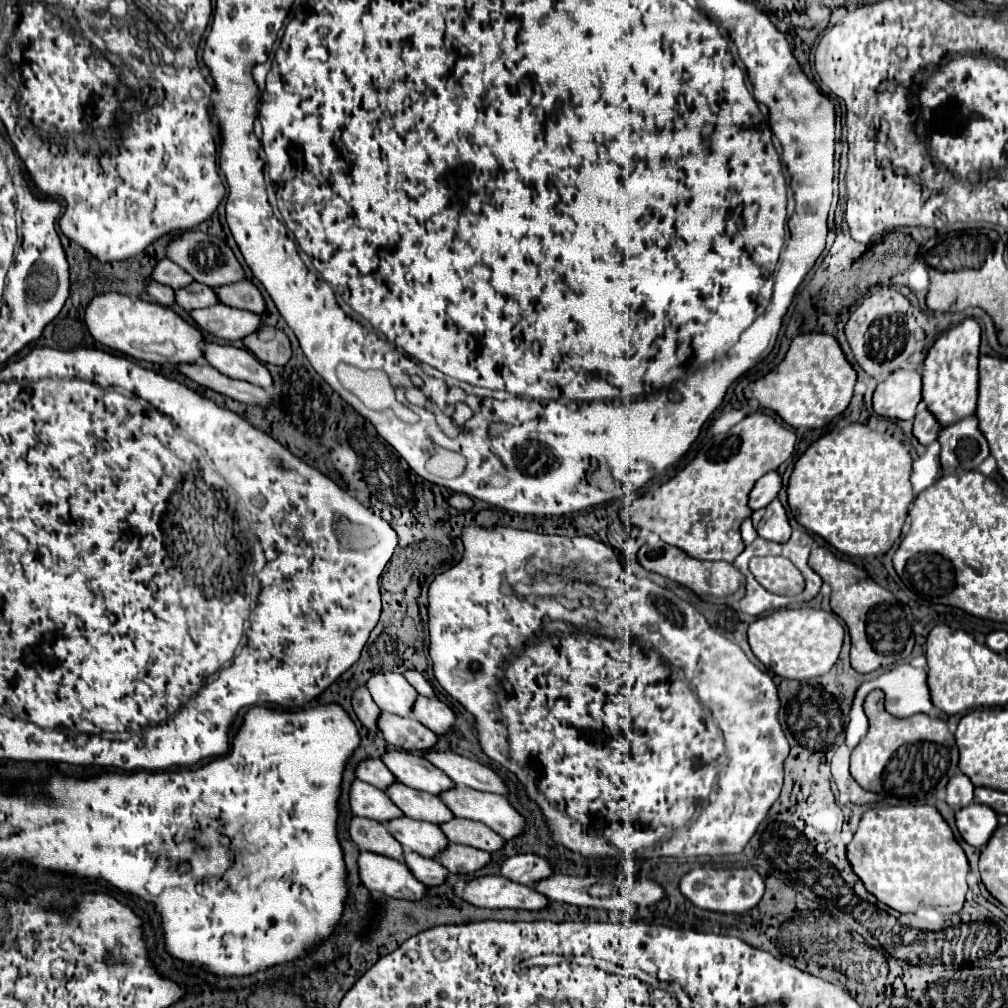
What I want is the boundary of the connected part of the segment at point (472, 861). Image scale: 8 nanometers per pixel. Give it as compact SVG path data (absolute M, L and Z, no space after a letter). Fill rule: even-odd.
M448 844L444 852L436 854L436 860L452 874L474 874L482 866L488 864L490 854L472 846L462 846L462 844Z

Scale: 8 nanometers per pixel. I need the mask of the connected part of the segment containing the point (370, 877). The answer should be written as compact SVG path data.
M360 852L358 874L370 892L380 892L384 896L402 900L420 900L426 896L426 886L412 876L404 862L380 854Z

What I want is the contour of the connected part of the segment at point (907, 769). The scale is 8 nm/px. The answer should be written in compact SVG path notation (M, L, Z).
M872 690L866 700L864 700L864 712L868 716L870 728L868 734L862 738L862 742L852 750L850 756L850 774L854 780L870 792L876 792L888 802L890 806L900 806L900 804L930 804L940 810L944 820L950 824L952 830L954 826L954 812L944 800L944 788L948 780L958 772L958 748L954 742L954 734L948 730L948 724L940 718L930 718L928 714L914 714L910 718L894 718L884 710L884 692L882 690Z

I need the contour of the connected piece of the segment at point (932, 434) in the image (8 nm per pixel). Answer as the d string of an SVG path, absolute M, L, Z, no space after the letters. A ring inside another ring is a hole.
M920 408L920 412L914 418L914 436L918 438L918 442L928 446L938 438L938 432L940 432L940 424L936 422L936 418L926 408Z

